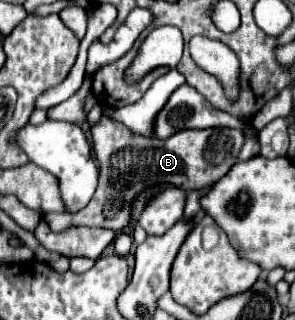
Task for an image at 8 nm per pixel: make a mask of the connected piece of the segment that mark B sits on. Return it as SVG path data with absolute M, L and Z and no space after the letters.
M102 115L98 123L92 123L92 141L94 141L94 153L100 163L100 185L96 189L96 195L92 201L76 211L76 213L44 213L48 219L48 225L54 231L62 231L70 225L88 225L88 227L106 227L112 231L120 231L130 221L130 203L146 187L168 183L176 185L188 191L204 189L212 183L216 183L220 177L224 177L234 161L238 159L238 153L244 145L244 135L236 129L186 129L178 131L176 135L168 139L140 139L140 135L132 135L122 123L116 123L114 119Z

